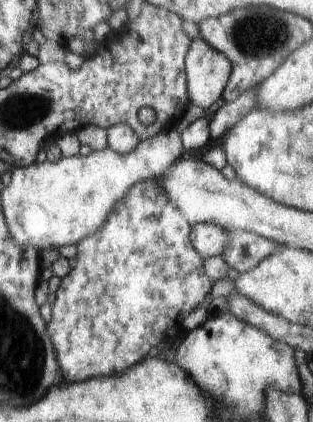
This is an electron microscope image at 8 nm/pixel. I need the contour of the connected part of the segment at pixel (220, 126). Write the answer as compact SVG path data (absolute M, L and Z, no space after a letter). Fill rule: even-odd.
M246 91L246 95L240 95L234 101L225 101L209 121L209 129L212 139L222 139L226 131L232 129L244 115L248 115L258 103L258 91Z

